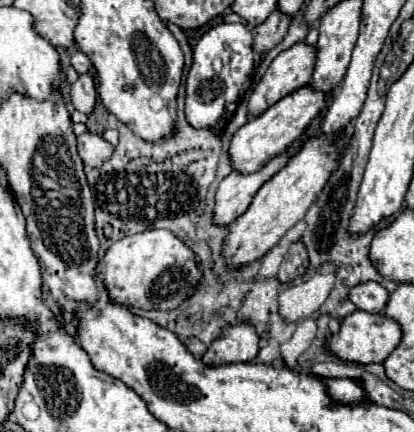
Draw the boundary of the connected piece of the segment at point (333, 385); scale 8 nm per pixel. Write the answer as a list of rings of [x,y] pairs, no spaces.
[[[327,378],[325,384],[327,384],[329,394],[337,402],[351,404],[351,402],[363,402],[365,400],[363,388],[351,378]]]

